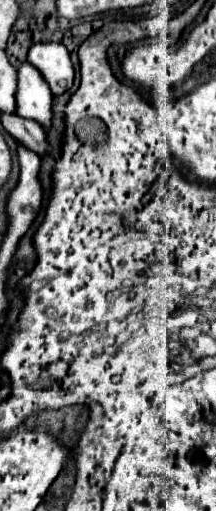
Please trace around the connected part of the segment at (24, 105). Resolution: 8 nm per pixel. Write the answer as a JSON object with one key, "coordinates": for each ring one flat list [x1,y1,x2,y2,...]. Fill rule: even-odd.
{"coordinates":[[28,61,16,67,18,89,16,89,16,113,22,117,30,117,40,125,50,125,52,119,52,91]]}

